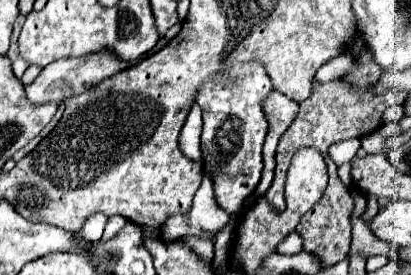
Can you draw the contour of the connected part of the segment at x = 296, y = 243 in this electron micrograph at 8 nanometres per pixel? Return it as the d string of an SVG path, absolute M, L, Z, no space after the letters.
M291 232L287 238L285 238L285 244L281 244L281 248L277 248L281 254L299 254L303 250L303 238L297 236L297 232Z

